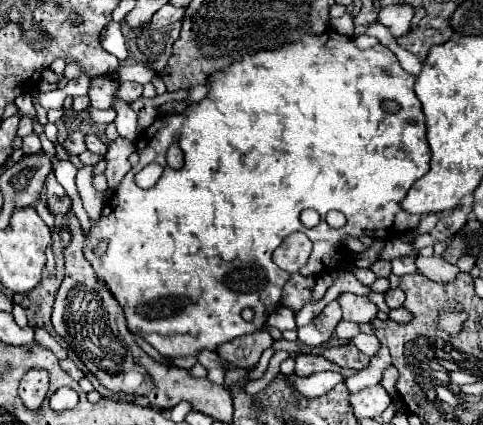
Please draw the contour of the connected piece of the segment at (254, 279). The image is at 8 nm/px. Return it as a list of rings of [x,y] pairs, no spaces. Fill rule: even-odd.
[[[327,28],[323,34],[311,34],[311,36],[303,36],[301,40],[293,42],[293,44],[285,44],[283,48],[273,48],[273,50],[261,50],[249,56],[243,56],[241,60],[235,60],[229,68],[221,70],[221,72],[213,72],[213,76],[209,76],[209,94],[207,98],[203,98],[197,104],[191,104],[185,112],[181,114],[161,114],[155,118],[155,122],[143,130],[137,138],[137,152],[139,152],[139,164],[135,168],[131,168],[125,178],[121,180],[121,184],[117,186],[115,194],[105,202],[105,208],[101,212],[101,220],[97,224],[93,224],[91,234],[85,240],[85,258],[91,262],[93,270],[105,280],[107,288],[111,290],[111,294],[117,298],[117,302],[121,304],[125,318],[127,318],[127,326],[143,336],[143,334],[161,334],[161,336],[175,336],[175,334],[193,334],[199,336],[199,344],[201,350],[209,348],[215,350],[217,344],[229,342],[237,336],[243,336],[247,332],[255,332],[263,328],[263,322],[267,320],[269,312],[275,310],[279,306],[279,280],[281,280],[281,288],[283,284],[289,280],[289,274],[281,270],[279,276],[279,268],[275,266],[275,262],[271,260],[273,250],[281,244],[281,240],[291,234],[291,232],[303,232],[309,236],[309,240],[313,242],[313,252],[309,256],[309,262],[299,270],[299,273],[305,277],[319,276],[325,270],[335,270],[339,268],[345,258],[347,258],[347,248],[345,248],[345,238],[357,238],[361,240],[364,236],[369,236],[374,239],[389,240],[399,236],[395,232],[407,232],[419,226],[421,216],[413,216],[409,212],[405,212],[401,208],[401,200],[407,196],[407,190],[413,186],[415,180],[419,180],[421,176],[427,174],[429,170],[429,158],[431,158],[431,150],[427,144],[427,128],[425,128],[425,116],[421,112],[421,102],[415,96],[415,76],[405,72],[399,66],[397,56],[383,46],[375,46],[375,48],[367,48],[367,50],[359,50],[355,46],[353,38],[341,36],[337,34],[333,28]],[[385,100],[395,100],[399,104],[399,110],[387,112],[383,108]],[[179,136],[179,148],[185,154],[185,164],[181,170],[173,170],[167,166],[165,162],[165,154],[167,148],[175,142],[175,138]],[[147,164],[161,164],[163,166],[163,174],[159,178],[159,182],[149,188],[149,190],[141,190],[135,186],[133,176],[145,168]],[[305,208],[313,208],[321,214],[321,222],[315,228],[305,228],[299,220],[301,212]],[[329,210],[339,210],[345,214],[347,224],[339,230],[333,230],[327,226],[325,222],[325,214]],[[107,240],[107,250],[103,256],[97,256],[93,250],[95,246]],[[243,308],[251,308],[255,312],[251,322],[245,322],[241,318],[241,310]]]

